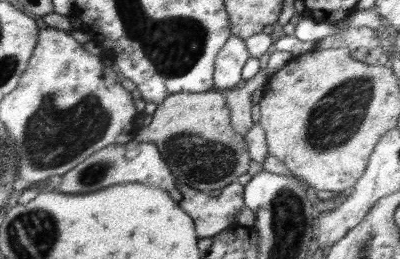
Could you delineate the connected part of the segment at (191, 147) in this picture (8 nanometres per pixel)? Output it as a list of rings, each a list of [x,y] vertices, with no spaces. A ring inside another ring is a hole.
[[[215,88],[201,93],[177,93],[157,104],[151,123],[139,130],[135,140],[153,142],[177,181],[208,194],[231,184],[247,173],[251,164],[244,136],[233,130],[224,92]]]

